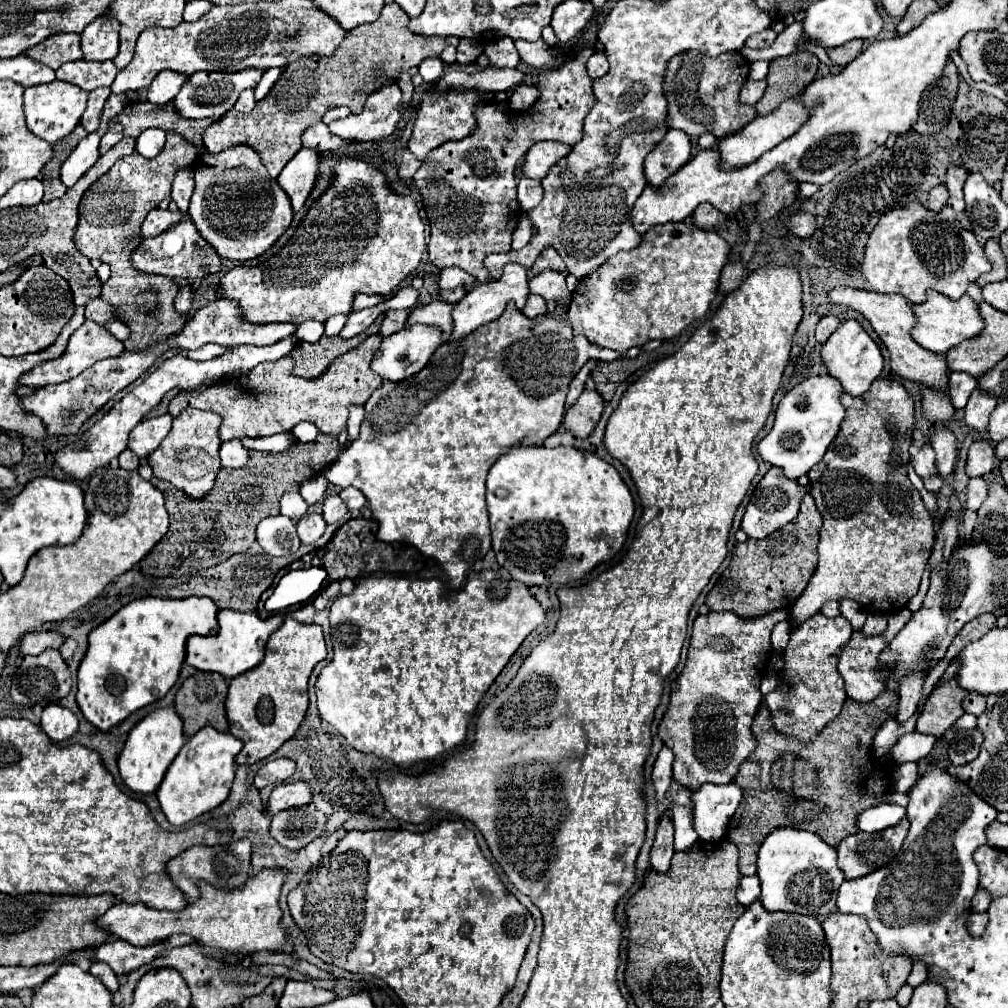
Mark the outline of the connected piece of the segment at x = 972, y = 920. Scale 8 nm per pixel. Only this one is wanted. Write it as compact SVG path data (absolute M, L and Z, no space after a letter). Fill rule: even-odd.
M973 912L967 920L967 930L975 936L981 936L985 932L985 926L989 922L989 914L987 912Z

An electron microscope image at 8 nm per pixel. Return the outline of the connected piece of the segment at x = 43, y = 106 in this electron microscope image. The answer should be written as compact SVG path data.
M53 80L41 86L31 86L25 90L27 128L49 144L57 144L61 138L71 134L71 130L79 124L85 106L87 106L87 92L79 90L79 86L71 86L61 80Z

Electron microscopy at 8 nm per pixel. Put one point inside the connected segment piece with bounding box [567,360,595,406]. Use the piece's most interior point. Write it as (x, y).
(577, 386)

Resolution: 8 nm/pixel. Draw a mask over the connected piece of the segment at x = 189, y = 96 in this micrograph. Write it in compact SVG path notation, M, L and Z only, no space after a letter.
M241 70L239 74L207 74L207 72L197 72L187 78L183 84L181 92L175 96L175 106L185 118L221 118L225 112L233 108L237 102L239 94L247 88L255 88L259 78L263 76L263 70Z

